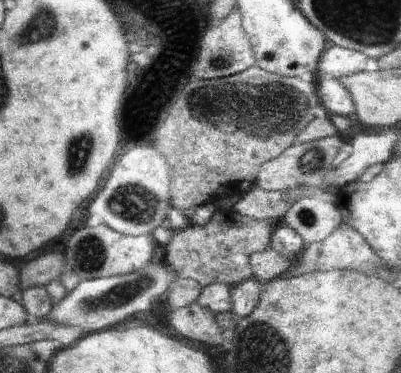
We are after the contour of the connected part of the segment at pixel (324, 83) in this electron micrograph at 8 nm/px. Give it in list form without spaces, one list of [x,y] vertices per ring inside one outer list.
[[[317,76],[316,78],[320,78],[316,88],[318,88],[317,94],[321,102],[322,112],[325,114],[332,112],[334,115],[352,116],[354,114],[354,104],[352,104],[348,89],[344,88],[344,85],[338,79],[330,76]]]

